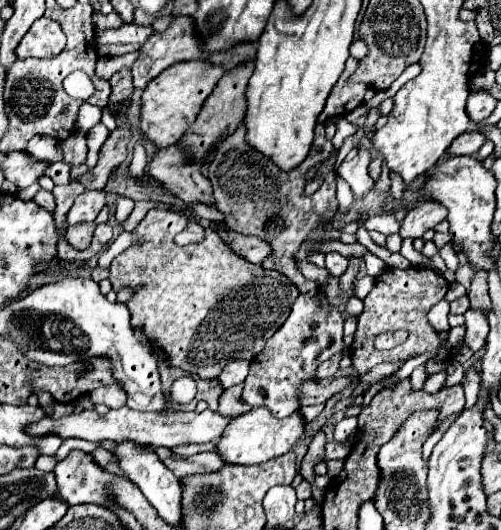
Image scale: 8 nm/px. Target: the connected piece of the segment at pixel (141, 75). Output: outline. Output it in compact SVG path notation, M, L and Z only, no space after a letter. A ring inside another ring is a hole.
M175 17L171 21L171 25L163 33L153 33L141 45L139 57L137 57L135 65L133 65L133 87L135 89L143 89L151 79L155 79L167 67L171 67L175 63L181 63L181 61L193 61L193 59L203 59L201 39L193 31L193 21L189 17Z

